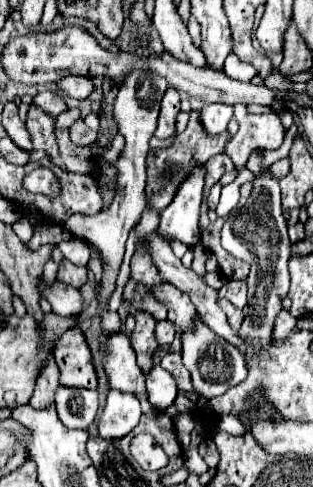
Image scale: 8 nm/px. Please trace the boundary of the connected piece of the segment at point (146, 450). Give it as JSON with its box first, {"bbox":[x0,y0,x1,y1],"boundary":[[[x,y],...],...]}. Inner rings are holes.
{"bbox":[131,433,169,471],"boundary":[[[147,433],[136,435],[132,439],[131,456],[143,470],[157,471],[165,468],[169,462],[163,448]]]}

